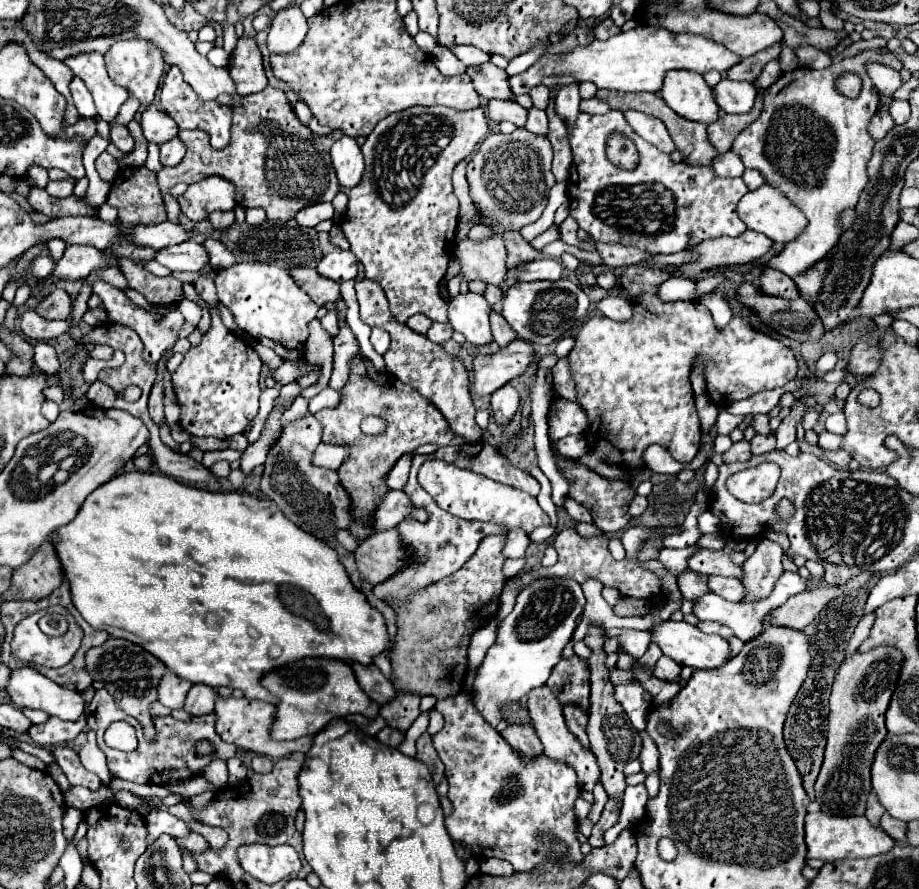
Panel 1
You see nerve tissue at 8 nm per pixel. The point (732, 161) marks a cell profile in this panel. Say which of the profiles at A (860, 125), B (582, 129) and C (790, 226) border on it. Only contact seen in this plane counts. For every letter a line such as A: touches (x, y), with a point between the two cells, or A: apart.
A: touches (739, 156)
B: touches (722, 176)
C: apart

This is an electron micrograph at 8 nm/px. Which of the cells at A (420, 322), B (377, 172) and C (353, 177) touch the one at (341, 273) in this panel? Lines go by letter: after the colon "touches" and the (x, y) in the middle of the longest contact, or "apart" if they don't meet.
A: apart
B: touches (354, 254)
C: apart

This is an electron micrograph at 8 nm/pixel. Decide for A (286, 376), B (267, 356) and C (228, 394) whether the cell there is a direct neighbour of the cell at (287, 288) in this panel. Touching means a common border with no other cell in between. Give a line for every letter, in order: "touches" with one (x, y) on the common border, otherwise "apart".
A: touches (293, 360)
B: touches (271, 348)
C: touches (216, 291)

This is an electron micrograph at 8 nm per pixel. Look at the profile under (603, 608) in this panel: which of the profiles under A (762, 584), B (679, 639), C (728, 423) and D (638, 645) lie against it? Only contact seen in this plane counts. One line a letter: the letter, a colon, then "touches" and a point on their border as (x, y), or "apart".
A: apart
B: touches (657, 622)
C: apart
D: touches (627, 628)

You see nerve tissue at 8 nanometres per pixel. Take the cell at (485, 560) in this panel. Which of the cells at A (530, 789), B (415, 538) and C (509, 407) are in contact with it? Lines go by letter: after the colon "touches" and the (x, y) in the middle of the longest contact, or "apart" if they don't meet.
A: touches (450, 695)
B: touches (450, 574)
C: apart

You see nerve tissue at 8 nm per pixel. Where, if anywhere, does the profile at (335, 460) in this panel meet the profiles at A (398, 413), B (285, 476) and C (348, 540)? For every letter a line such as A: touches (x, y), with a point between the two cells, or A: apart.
A: touches (339, 443)
B: touches (318, 464)
C: apart

